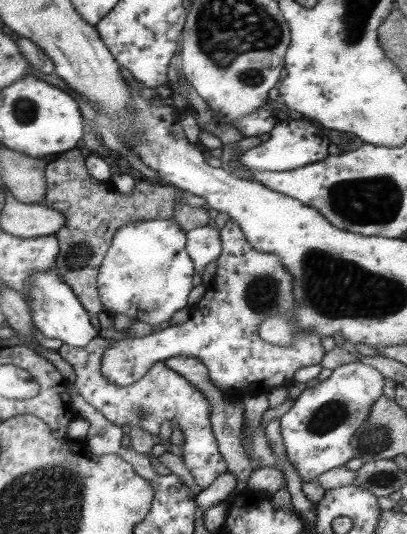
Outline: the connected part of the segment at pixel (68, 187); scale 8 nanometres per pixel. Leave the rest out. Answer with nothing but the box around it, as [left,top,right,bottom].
[42,148,208,313]

